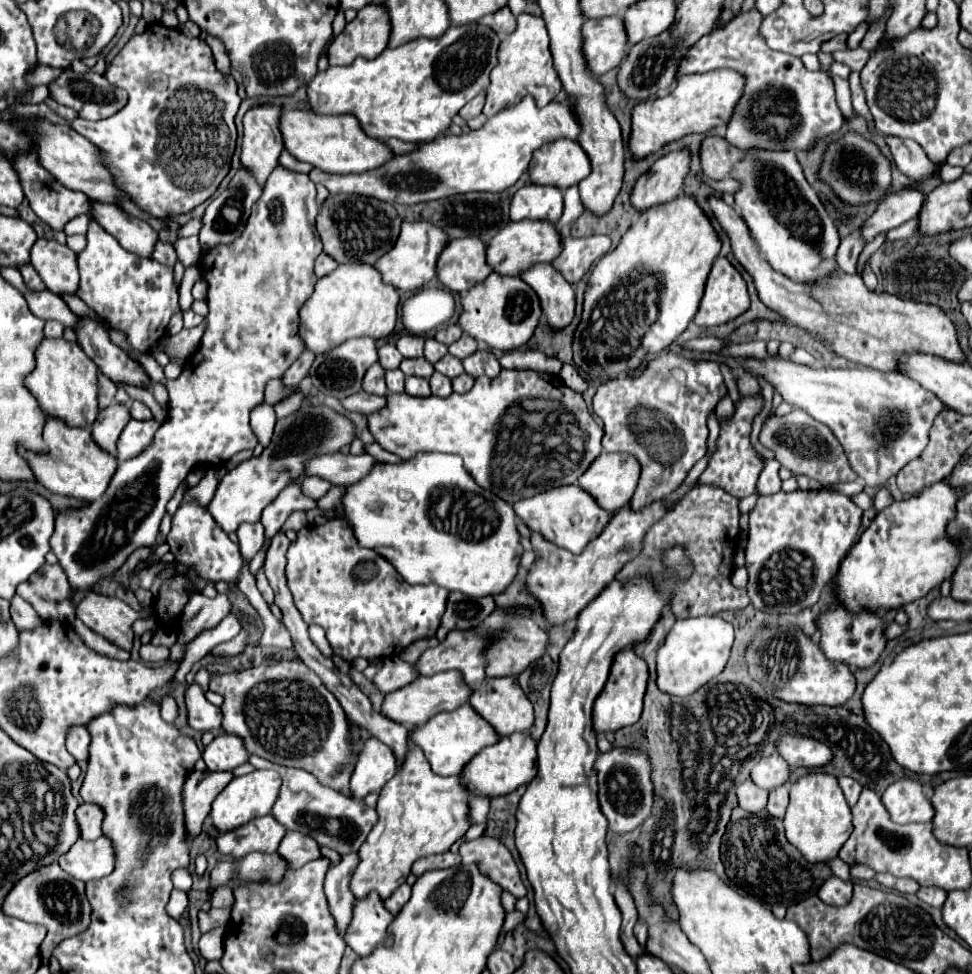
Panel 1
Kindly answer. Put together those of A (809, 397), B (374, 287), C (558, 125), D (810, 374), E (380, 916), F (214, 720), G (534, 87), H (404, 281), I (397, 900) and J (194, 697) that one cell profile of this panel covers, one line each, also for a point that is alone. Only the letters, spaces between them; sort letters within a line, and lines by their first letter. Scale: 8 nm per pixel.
A D
B
C
E
F J
G
H
I

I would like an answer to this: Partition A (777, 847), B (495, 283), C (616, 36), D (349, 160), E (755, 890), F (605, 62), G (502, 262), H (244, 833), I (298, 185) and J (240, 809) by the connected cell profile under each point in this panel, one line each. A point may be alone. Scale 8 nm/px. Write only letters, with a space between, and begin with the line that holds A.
A E
B
C F
D
G
H
I
J

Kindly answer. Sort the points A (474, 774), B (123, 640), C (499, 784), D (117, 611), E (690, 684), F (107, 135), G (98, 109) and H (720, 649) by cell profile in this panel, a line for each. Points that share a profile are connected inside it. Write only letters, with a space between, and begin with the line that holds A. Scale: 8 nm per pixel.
A C
B D
E H
F
G

